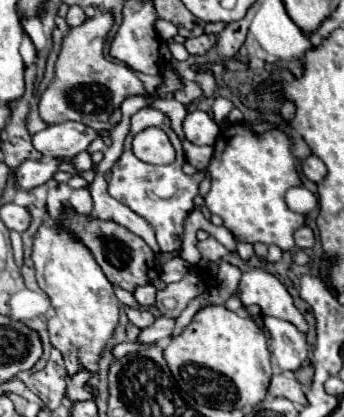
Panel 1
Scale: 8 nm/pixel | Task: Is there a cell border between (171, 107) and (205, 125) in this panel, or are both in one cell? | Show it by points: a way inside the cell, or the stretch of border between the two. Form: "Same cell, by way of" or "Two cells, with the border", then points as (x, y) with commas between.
Two cells, with the border (184, 138), (183, 122), (185, 121), (185, 118), (187, 117), (188, 111), (190, 109)

